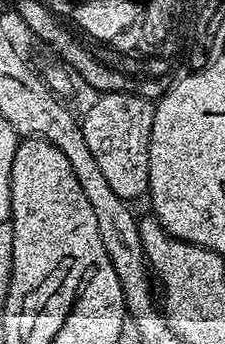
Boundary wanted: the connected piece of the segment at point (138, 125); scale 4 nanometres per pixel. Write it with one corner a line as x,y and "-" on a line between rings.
103,91
98,99
86,111
86,116
81,116
84,142
88,144
88,150
92,157
96,157
96,165
104,173
108,185
116,193
116,197
127,201
135,201
147,194
150,190
150,178
148,177
148,149
152,137
152,121
154,120
155,104
149,99
133,95
132,93
116,93
115,91

